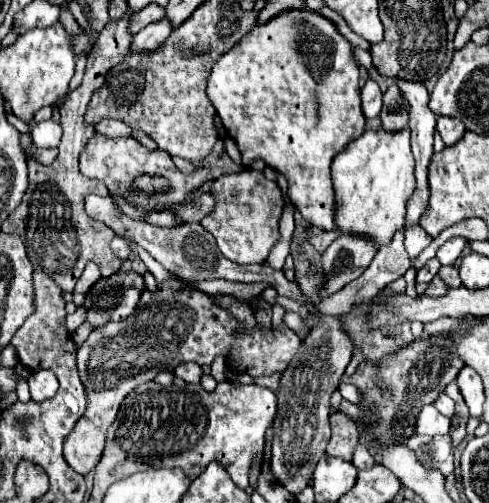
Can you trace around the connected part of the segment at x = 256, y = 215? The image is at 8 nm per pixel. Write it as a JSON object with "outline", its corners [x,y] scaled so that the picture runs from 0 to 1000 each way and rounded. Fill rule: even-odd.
{"outline":[[[501,336],[481,348],[444,352],[427,372],[427,384],[440,388],[440,412],[411,439],[444,475],[452,503],[489,527],[517,527],[546,515],[554,491],[571,475],[571,435],[583,412],[566,364],[550,360],[534,340]]]}

